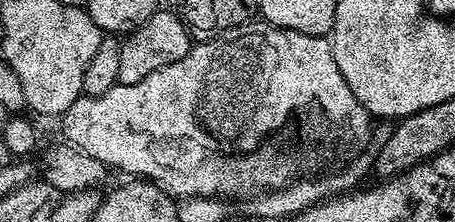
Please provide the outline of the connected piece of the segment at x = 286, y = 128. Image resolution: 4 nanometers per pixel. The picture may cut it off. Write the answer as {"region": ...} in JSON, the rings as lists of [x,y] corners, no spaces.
{"region":[[[247,22],[228,30],[224,34],[215,36],[213,40],[203,40],[191,47],[190,53],[180,62],[172,62],[160,70],[152,70],[148,78],[140,78],[140,82],[131,84],[113,84],[104,94],[99,96],[79,96],[68,110],[62,113],[60,123],[65,143],[78,148],[84,154],[104,162],[107,169],[119,168],[130,178],[141,178],[163,188],[169,196],[175,198],[189,198],[200,196],[203,198],[225,198],[227,201],[243,200],[249,202],[268,192],[281,192],[295,182],[307,178],[317,177],[325,168],[333,166],[337,160],[349,162],[371,147],[370,123],[372,117],[366,107],[358,101],[356,94],[348,90],[348,82],[344,82],[344,74],[340,74],[340,66],[336,66],[334,45],[326,36],[309,36],[300,34],[296,30],[276,28],[265,22]]]}

